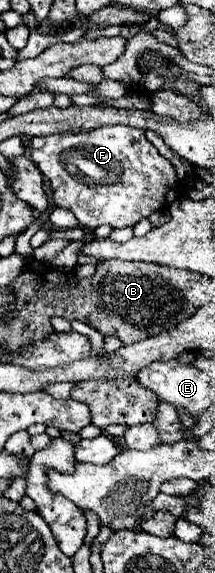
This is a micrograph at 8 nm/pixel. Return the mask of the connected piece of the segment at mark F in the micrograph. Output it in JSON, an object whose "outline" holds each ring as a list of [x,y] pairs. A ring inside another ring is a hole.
{"outline":[[[104,125],[86,133],[32,137],[30,155],[50,181],[54,205],[72,211],[80,225],[88,229],[98,225],[134,227],[140,219],[168,209],[180,197],[174,165],[136,127]]]}

